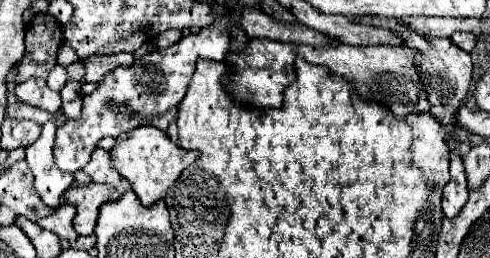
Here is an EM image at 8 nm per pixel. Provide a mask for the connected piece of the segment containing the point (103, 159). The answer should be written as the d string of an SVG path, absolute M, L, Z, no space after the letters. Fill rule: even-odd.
M97 148L91 156L91 160L81 168L85 174L89 174L93 178L93 182L103 182L103 184L113 184L117 186L123 178L121 174L113 168L109 152Z

